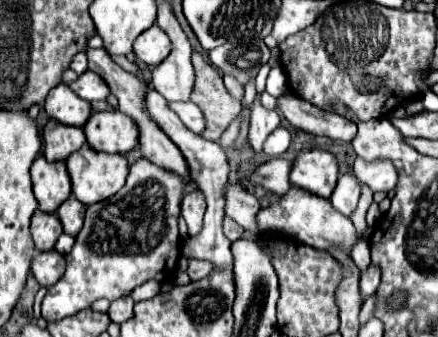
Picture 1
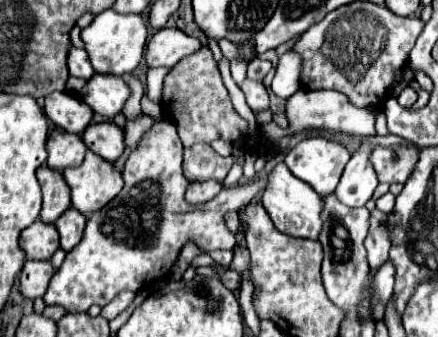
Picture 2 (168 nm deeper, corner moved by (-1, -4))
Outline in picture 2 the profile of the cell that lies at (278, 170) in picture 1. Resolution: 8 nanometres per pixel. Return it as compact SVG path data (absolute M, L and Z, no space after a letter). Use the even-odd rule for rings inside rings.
M169 120L155 122L125 162L125 186L119 196L89 218L85 238L65 256L61 268L53 274L43 296L47 306L59 304L67 312L87 312L93 304L109 304L113 296L123 290L139 292L149 282L170 273L171 266L177 262L189 240L205 252L235 248L235 236L225 226L223 216L229 210L239 210L243 204L249 204L257 192L265 190L267 180L255 178L243 186L223 188L219 196L207 204L193 206L185 200L189 180L181 172L181 160L183 144L177 136L175 124Z

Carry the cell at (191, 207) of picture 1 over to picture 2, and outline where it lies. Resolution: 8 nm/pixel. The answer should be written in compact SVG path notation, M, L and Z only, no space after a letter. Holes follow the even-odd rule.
M205 180L205 182L191 182L189 188L187 188L187 202L191 204L203 204L203 202L209 202L213 196L219 194L223 186L217 182L217 180Z

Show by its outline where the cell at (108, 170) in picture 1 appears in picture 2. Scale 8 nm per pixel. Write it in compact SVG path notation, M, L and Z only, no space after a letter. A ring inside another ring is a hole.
M93 152L85 154L81 166L63 170L63 178L71 190L71 206L85 216L101 210L123 188L123 178L113 164Z

